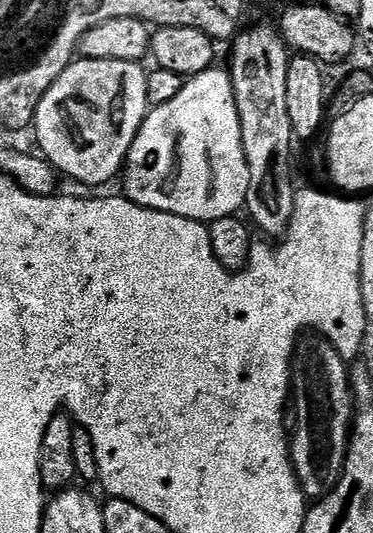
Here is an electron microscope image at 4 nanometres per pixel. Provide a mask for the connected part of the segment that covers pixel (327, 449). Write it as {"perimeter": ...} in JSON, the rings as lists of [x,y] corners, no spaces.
{"perimeter":[[[306,336],[299,341],[292,359],[292,398],[298,401],[298,435],[293,435],[290,457],[294,460],[294,471],[298,473],[298,483],[302,485],[307,499],[323,498],[334,489],[338,477],[342,474],[342,465],[346,459],[346,446],[350,443],[350,428],[354,424],[356,399],[354,389],[350,387],[350,371],[347,359],[327,338]]]}

